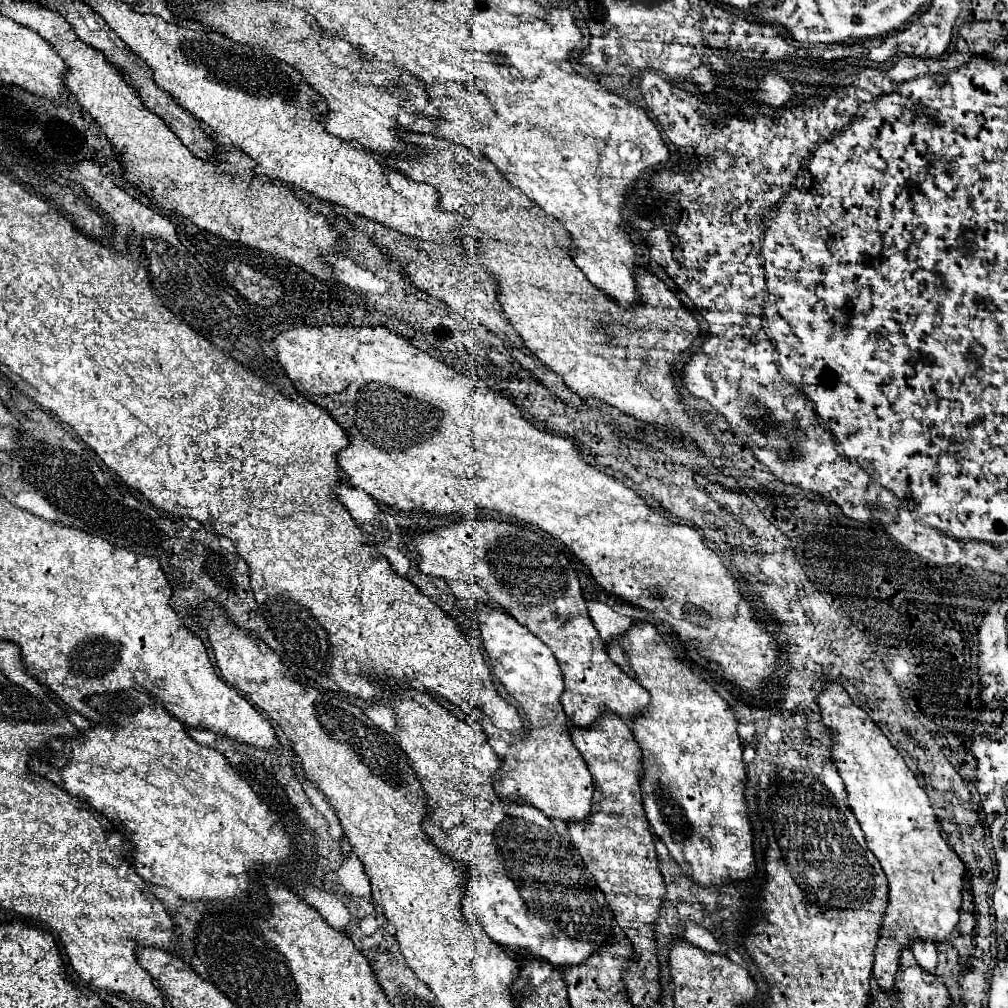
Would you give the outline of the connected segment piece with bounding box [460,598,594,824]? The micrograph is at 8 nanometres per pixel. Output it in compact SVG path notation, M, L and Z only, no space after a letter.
M474 598L460 600L460 606L478 624L494 674L502 674L504 688L520 702L524 714L532 724L528 740L510 746L508 756L502 760L502 768L494 775L496 778L493 787L496 794L502 800L510 802L524 800L544 812L544 816L562 820L564 824L586 820L592 810L594 788L586 762L570 738L570 724L560 704L564 678L556 658L552 656L552 650L502 610L486 606Z

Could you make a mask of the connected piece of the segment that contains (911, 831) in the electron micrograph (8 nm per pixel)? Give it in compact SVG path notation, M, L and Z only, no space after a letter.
M828 684L824 692L818 696L818 706L824 724L834 732L834 746L832 746L832 760L838 766L838 774L844 780L848 792L848 804L864 832L868 848L874 852L882 870L886 872L890 894L888 894L888 910L884 916L884 928L880 932L880 944L876 946L876 960L874 960L874 978L884 992L894 990L894 976L900 964L900 952L914 942L930 940L932 944L940 944L948 940L960 920L960 906L962 906L962 888L964 888L964 864L958 854L948 846L940 828L940 822L934 814L928 794L916 778L912 776L910 768L906 766L904 758L898 750L888 742L882 730L874 724L874 720L858 708L846 690L838 684Z

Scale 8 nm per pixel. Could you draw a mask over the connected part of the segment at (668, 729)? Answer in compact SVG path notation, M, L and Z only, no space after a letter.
M636 620L626 636L620 636L608 644L608 654L628 676L638 680L650 692L648 710L636 716L630 728L642 748L642 802L654 834L666 844L682 872L702 888L728 886L752 878L756 872L756 862L752 846L752 822L744 796L748 778L746 764L742 760L744 746L736 730L738 722L732 706L688 666L682 666L682 660L666 644L664 636L648 622Z

